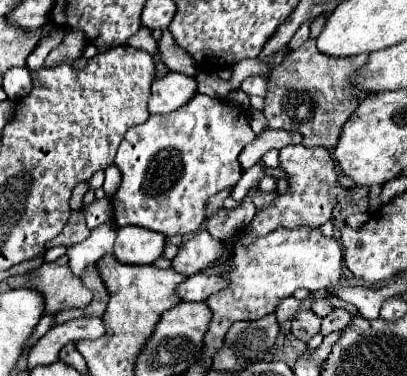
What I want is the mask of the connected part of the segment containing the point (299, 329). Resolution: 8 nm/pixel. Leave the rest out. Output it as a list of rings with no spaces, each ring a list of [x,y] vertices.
[[[312,310],[308,312],[298,312],[296,318],[292,320],[292,334],[302,340],[302,342],[308,342],[314,334],[320,332],[320,324],[322,324],[322,318],[316,316]]]

